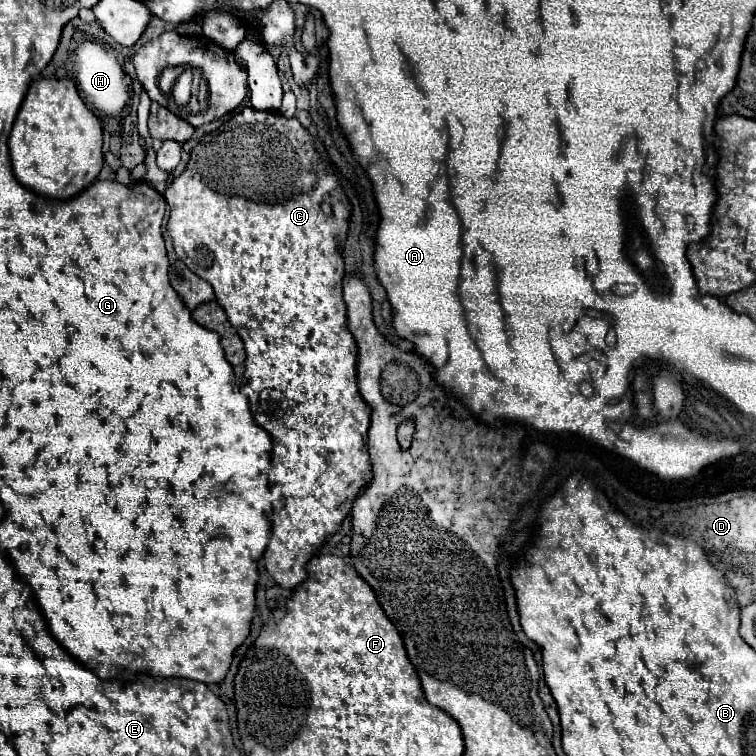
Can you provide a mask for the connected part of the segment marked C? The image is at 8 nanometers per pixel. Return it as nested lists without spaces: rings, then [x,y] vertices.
[[[245,107],[245,109],[243,109],[241,113],[237,113],[231,121],[227,121],[227,123],[225,123],[223,127],[219,127],[217,131],[205,135],[205,137],[201,139],[201,143],[197,143],[197,145],[193,147],[187,169],[181,173],[181,177],[177,177],[177,179],[171,183],[171,185],[167,187],[167,191],[165,191],[165,201],[167,201],[167,205],[171,207],[169,221],[167,221],[167,233],[169,233],[171,241],[173,241],[175,253],[179,255],[179,259],[181,259],[191,271],[195,271],[195,275],[199,275],[201,279],[207,279],[207,281],[211,283],[211,287],[213,287],[213,291],[215,291],[217,303],[225,309],[225,313],[227,313],[231,325],[237,329],[237,333],[241,335],[241,339],[243,339],[243,343],[245,343],[247,359],[245,359],[245,373],[243,373],[241,393],[249,399],[249,407],[251,407],[251,413],[253,413],[257,425],[261,425],[261,427],[271,435],[271,447],[269,447],[269,453],[271,453],[271,465],[269,465],[269,467],[271,467],[271,475],[269,475],[269,483],[271,483],[271,495],[273,495],[273,515],[271,515],[273,531],[271,531],[269,547],[267,547],[267,551],[265,551],[265,567],[267,567],[267,571],[273,575],[273,579],[275,579],[281,587],[285,587],[285,589],[295,589],[299,583],[303,583],[303,579],[307,579],[307,561],[317,553],[317,549],[325,543],[325,539],[337,531],[337,527],[343,523],[343,505],[353,503],[353,499],[361,493],[361,489],[371,481],[371,475],[373,475],[373,471],[371,471],[371,461],[369,461],[369,451],[367,451],[367,429],[369,429],[371,407],[365,403],[365,399],[361,397],[361,393],[359,393],[359,389],[357,389],[357,343],[355,343],[355,339],[353,339],[353,333],[351,333],[349,327],[347,327],[347,311],[345,311],[345,303],[343,303],[343,293],[339,291],[339,281],[343,281],[343,275],[345,275],[345,263],[343,263],[343,255],[341,255],[337,237],[347,235],[349,207],[347,207],[345,203],[341,203],[341,201],[333,201],[333,211],[331,211],[331,213],[325,213],[325,211],[321,209],[321,191],[319,191],[321,187],[319,187],[319,185],[317,185],[317,189],[313,189],[313,191],[309,191],[309,193],[299,193],[299,191],[297,191],[297,189],[299,189],[299,175],[301,175],[303,169],[305,169],[305,171],[315,171],[315,173],[317,173],[319,161],[317,161],[317,165],[315,165],[315,163],[311,165],[311,157],[319,157],[319,155],[317,155],[317,151],[315,151],[315,147],[313,147],[313,141],[311,141],[309,131],[307,131],[297,119],[285,119],[285,117],[281,117],[277,111],[257,111],[257,109],[253,109],[253,107]]]

